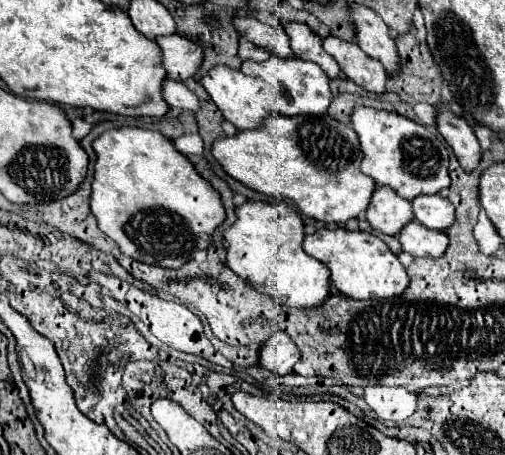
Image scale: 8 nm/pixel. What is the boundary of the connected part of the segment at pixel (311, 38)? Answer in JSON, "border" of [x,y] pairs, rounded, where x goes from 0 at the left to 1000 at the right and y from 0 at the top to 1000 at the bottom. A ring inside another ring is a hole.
{"border":[[[566,53],[566,75],[574,84],[574,101],[582,110],[582,123],[594,132],[614,132],[626,136],[646,167],[653,167],[653,176],[677,167],[673,145],[661,136],[661,127],[653,119],[642,114],[638,105],[638,84],[630,75],[622,75],[606,53]]]}

